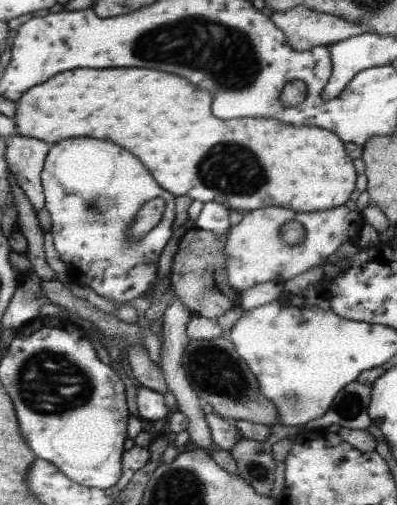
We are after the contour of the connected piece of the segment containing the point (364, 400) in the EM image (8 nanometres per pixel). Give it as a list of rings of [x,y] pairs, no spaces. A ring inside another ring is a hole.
[[[353,381],[335,396],[329,410],[304,425],[306,430],[326,429],[333,423],[349,429],[365,430],[371,425],[368,403],[371,399],[371,383]]]

